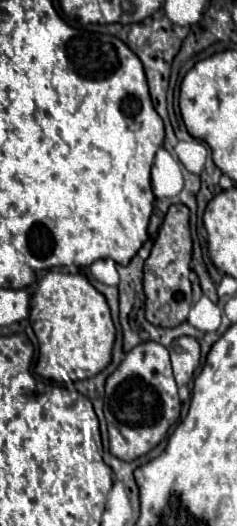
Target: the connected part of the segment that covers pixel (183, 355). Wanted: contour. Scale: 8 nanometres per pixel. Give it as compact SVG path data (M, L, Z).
M180 337L170 345L170 361L178 387L186 385L200 363L200 345L192 337Z

